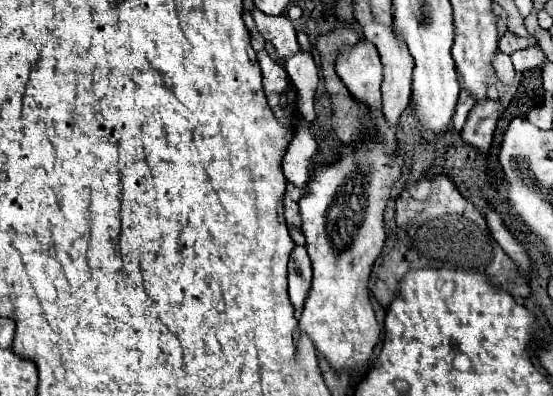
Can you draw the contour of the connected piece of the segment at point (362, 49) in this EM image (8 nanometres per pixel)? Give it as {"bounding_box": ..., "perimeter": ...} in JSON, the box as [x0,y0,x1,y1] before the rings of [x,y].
{"bounding_box":[336,41,384,105],"perimeter":[[[360,41],[352,51],[346,47],[336,61],[336,73],[356,99],[368,105],[380,105],[380,83],[384,73],[378,51],[368,41]]]}

